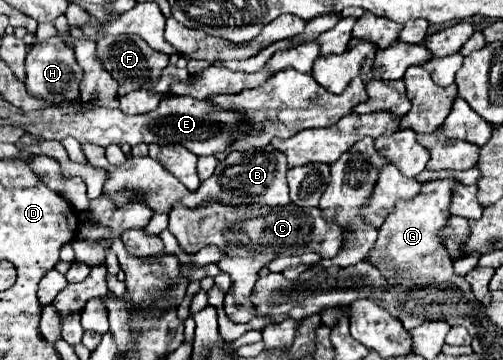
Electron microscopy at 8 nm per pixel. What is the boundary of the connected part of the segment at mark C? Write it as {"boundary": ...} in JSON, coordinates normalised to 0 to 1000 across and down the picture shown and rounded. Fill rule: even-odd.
{"boundary":[[[408,564],[396,569],[388,581],[372,581],[368,569],[344,569],[340,592],[336,592],[336,642],[352,658],[356,681],[372,697],[372,703],[388,703],[396,697],[404,681],[431,681],[439,697],[447,697],[459,714],[495,714],[519,697],[543,697],[543,703],[559,703],[559,708],[598,708],[598,703],[614,703],[626,697],[634,703],[642,719],[658,719],[666,714],[678,692],[682,692],[682,636],[674,625],[666,625],[666,614],[650,614],[638,592],[634,575],[618,575],[618,581],[594,581],[590,569],[567,569],[567,575],[459,575],[459,569],[439,569],[439,564]]]}

